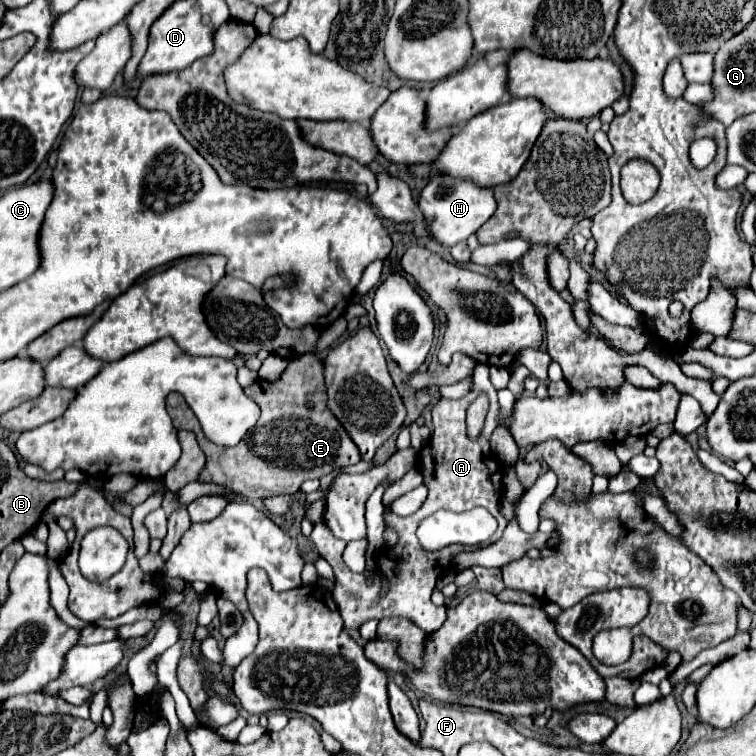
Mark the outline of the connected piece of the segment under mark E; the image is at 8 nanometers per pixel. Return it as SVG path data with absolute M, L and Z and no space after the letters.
M314 354L292 358L276 382L258 380L244 388L244 392L260 406L262 416L254 430L250 430L236 446L216 446L214 442L208 442L186 400L176 392L168 396L166 408L176 428L192 430L206 454L206 468L202 470L200 480L230 486L242 498L268 498L278 492L296 494L304 480L322 478L342 466L360 462L356 444L340 422L326 410L322 362Z

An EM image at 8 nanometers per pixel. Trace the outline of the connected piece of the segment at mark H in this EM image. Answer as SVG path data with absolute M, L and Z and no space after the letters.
M432 174L430 182L426 184L420 196L420 212L424 214L424 222L428 222L428 232L432 240L448 248L476 234L478 228L494 214L494 210L496 210L496 200L492 196L492 190L478 188L472 182L440 174Z

